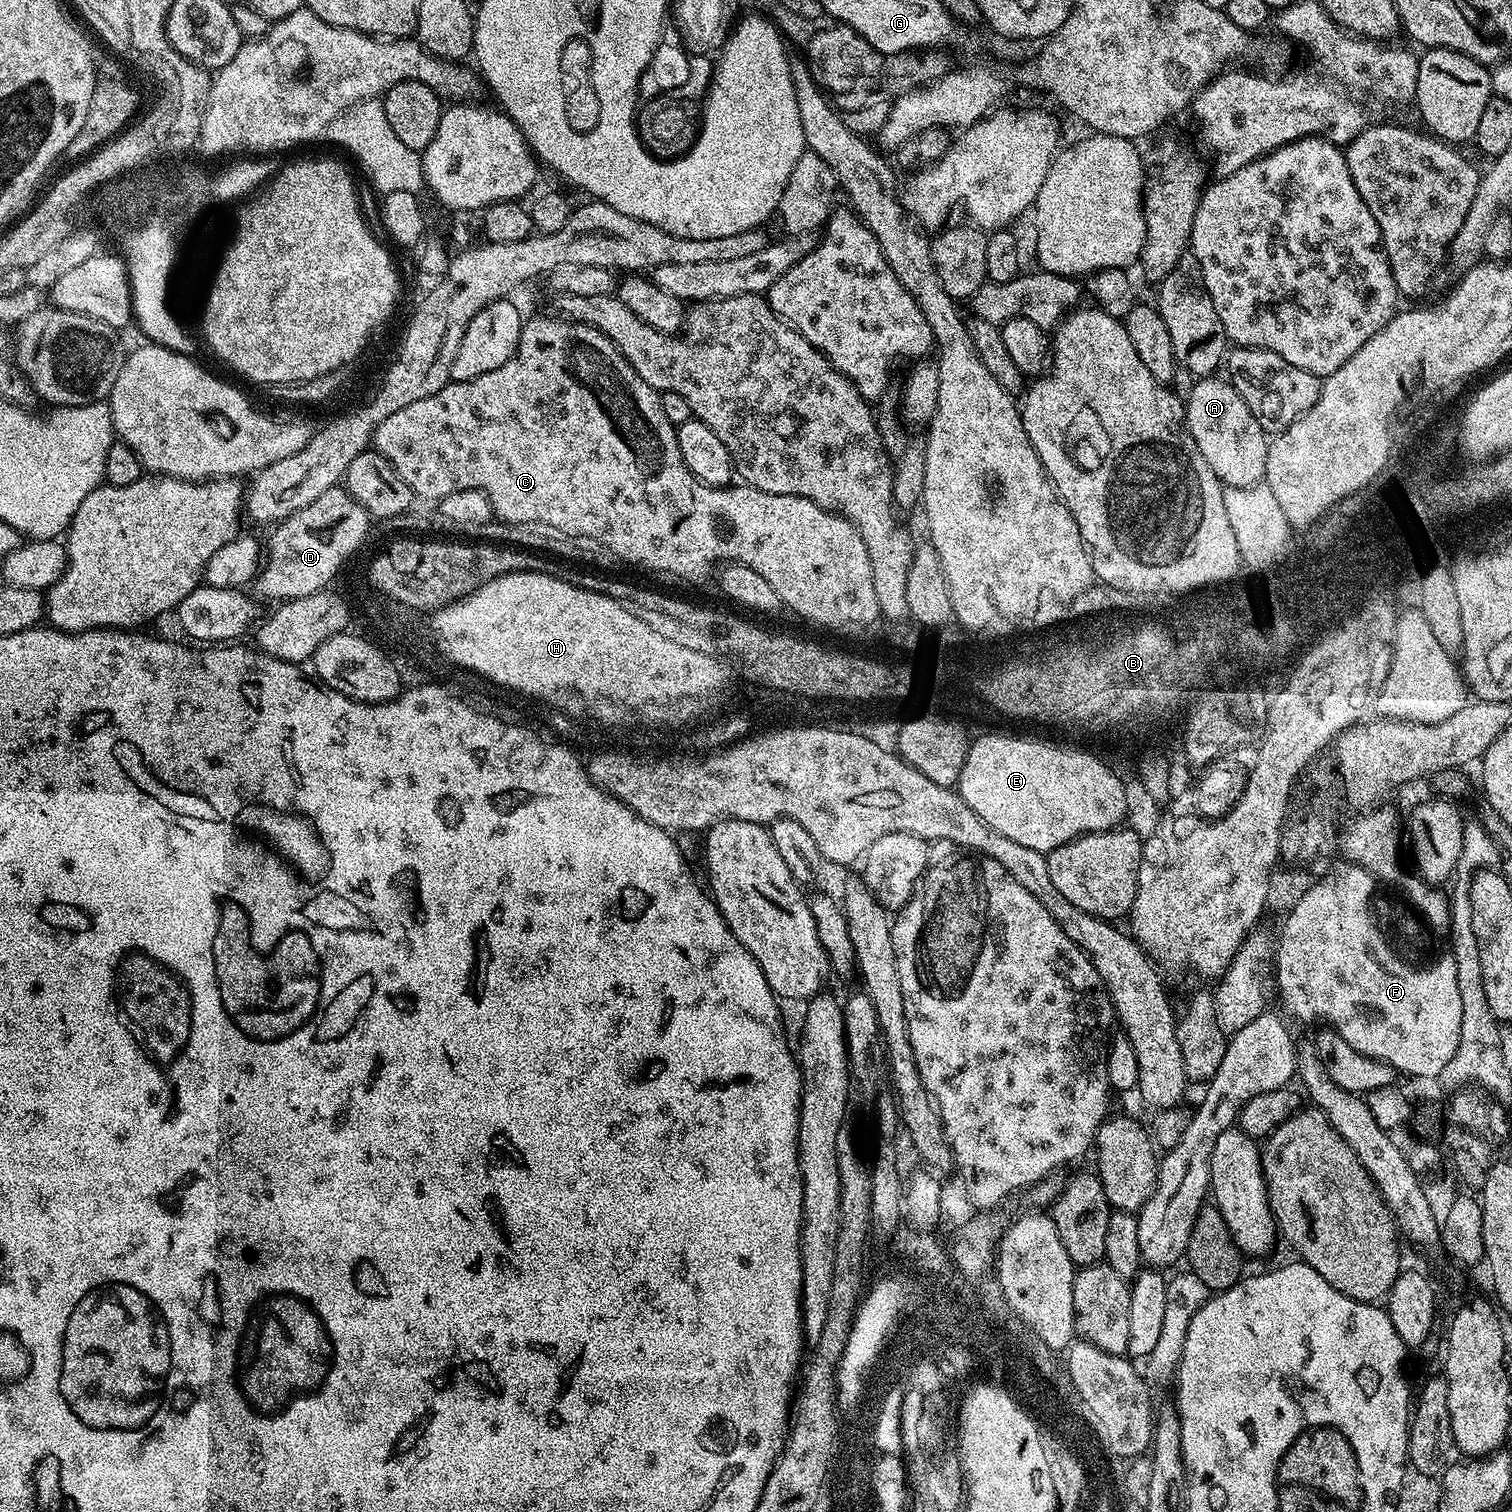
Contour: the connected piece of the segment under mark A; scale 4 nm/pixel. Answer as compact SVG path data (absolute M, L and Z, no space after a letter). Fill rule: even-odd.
M1210 375L1195 381L1196 385L1186 395L1184 422L1198 450L1202 450L1202 458L1206 458L1221 484L1230 488L1253 488L1264 480L1269 433L1258 426L1258 418L1250 414L1250 406L1242 402L1232 383L1224 378L1216 379Z

